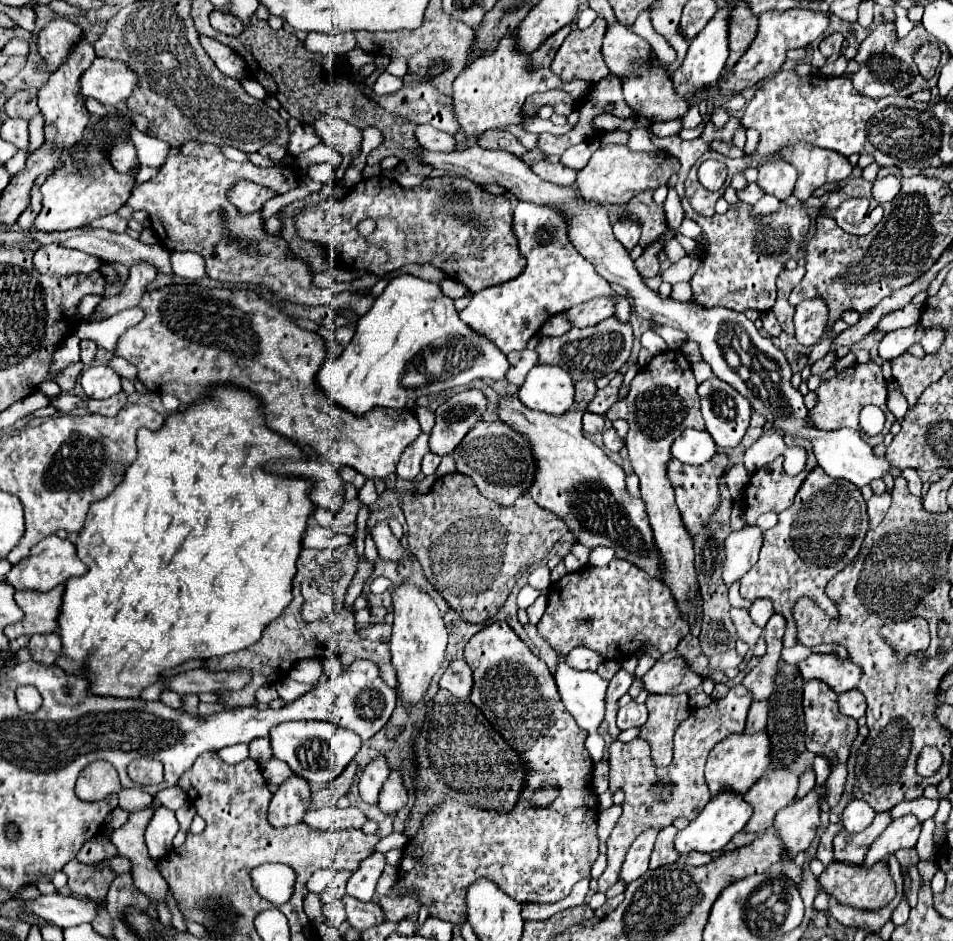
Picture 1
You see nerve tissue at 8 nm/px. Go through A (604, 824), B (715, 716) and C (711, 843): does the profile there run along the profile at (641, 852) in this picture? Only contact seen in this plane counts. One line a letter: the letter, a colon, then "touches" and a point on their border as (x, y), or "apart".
A: apart
B: touches (632, 843)
C: apart

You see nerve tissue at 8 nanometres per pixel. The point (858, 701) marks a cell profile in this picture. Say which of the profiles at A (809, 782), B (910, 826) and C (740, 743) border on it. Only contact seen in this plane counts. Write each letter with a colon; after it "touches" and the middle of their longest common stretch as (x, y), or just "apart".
A: apart
B: apart
C: apart

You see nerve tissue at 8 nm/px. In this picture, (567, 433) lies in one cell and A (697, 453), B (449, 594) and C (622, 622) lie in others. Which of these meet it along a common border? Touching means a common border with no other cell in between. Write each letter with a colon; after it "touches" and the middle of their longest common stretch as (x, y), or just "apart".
A: apart
B: touches (550, 511)
C: touches (639, 568)

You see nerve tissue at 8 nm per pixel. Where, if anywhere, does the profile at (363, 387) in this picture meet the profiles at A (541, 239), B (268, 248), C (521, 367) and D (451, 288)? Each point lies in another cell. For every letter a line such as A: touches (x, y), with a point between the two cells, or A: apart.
A: touches (481, 333)
B: touches (415, 275)
C: touches (509, 365)
D: touches (445, 293)

